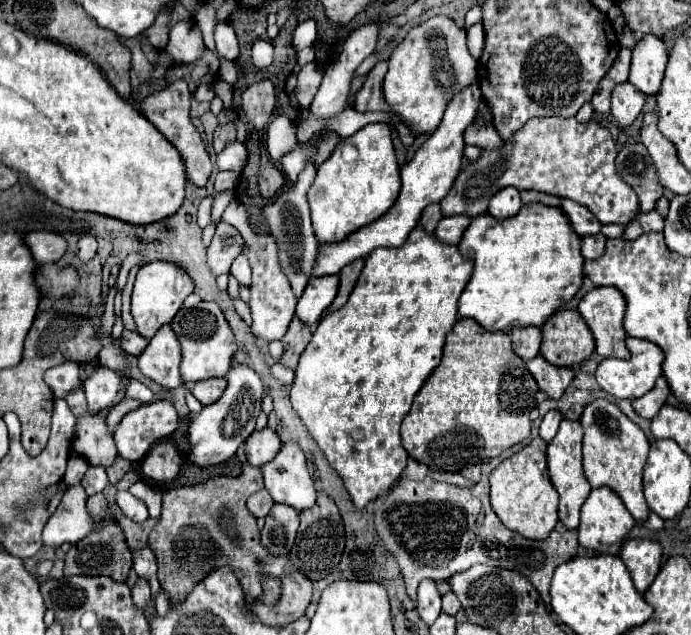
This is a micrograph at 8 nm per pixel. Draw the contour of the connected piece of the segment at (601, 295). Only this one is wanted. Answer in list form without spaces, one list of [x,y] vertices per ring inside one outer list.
[[[596,287],[580,299],[580,315],[590,327],[596,353],[600,357],[630,359],[630,351],[624,343],[626,331],[622,327],[626,301],[616,287]]]

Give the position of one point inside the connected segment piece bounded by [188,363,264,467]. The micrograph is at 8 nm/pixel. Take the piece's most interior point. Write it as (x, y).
(216, 432)

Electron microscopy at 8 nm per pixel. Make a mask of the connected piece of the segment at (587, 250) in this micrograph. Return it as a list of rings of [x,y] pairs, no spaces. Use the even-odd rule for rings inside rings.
[[[602,233],[590,235],[590,237],[582,237],[582,255],[586,259],[600,257],[602,251],[604,251],[604,243],[606,243],[606,237]]]

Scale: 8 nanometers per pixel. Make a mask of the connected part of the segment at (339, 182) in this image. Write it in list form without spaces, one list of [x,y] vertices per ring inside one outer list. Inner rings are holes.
[[[384,123],[366,125],[360,131],[356,131],[352,137],[342,139],[342,143],[338,143],[334,153],[318,167],[316,181],[308,189],[312,227],[318,245],[324,247],[324,245],[340,243],[346,237],[350,237],[350,233],[374,223],[394,205],[398,191],[400,191],[398,163],[390,139],[390,129]]]

